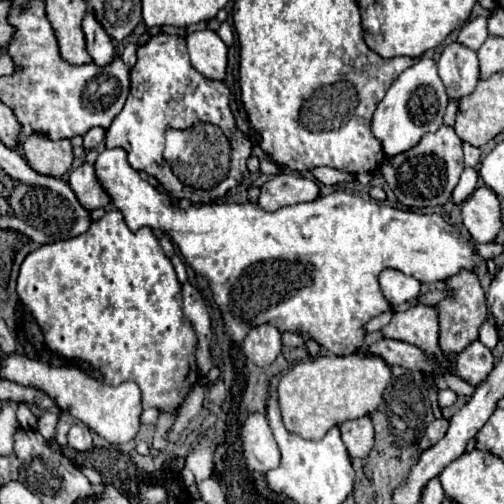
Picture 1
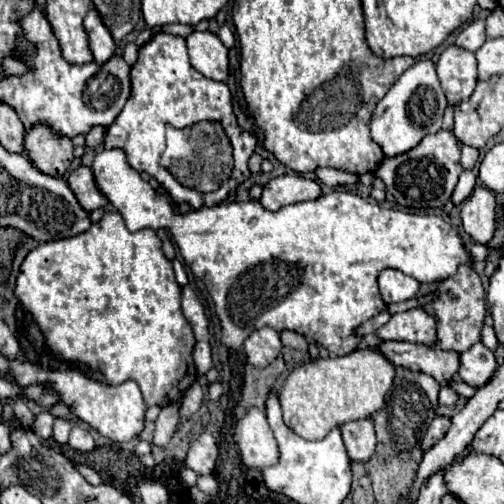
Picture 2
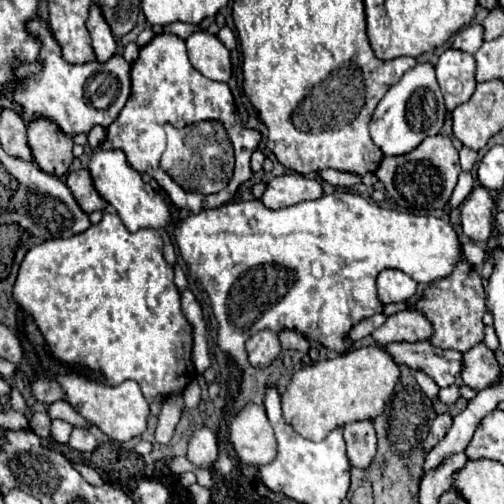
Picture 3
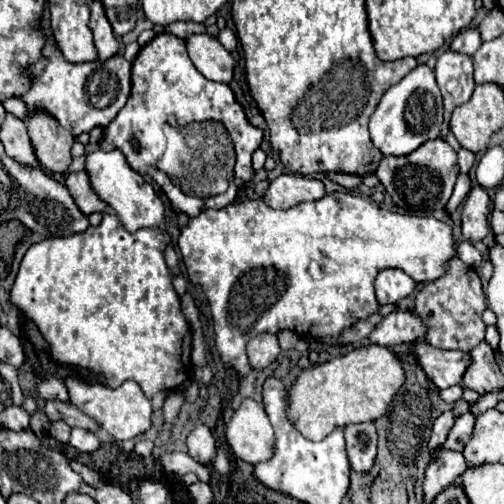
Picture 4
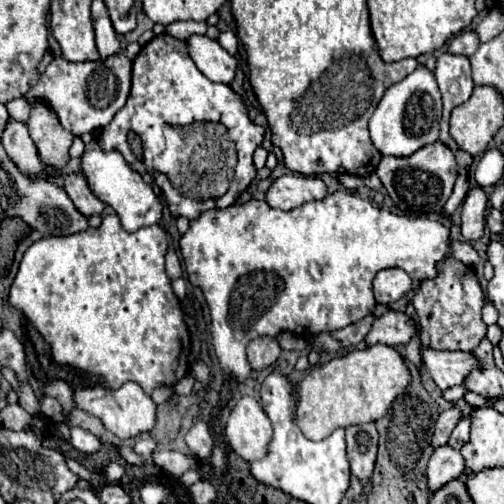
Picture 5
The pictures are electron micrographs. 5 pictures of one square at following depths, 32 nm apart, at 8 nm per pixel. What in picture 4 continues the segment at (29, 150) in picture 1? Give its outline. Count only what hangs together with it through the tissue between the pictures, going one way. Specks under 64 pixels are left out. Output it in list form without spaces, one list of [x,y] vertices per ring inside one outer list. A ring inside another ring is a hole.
[[[32,112],[26,126],[40,168],[52,176],[64,174],[72,162],[70,148],[74,136],[60,128],[60,124],[46,112]]]

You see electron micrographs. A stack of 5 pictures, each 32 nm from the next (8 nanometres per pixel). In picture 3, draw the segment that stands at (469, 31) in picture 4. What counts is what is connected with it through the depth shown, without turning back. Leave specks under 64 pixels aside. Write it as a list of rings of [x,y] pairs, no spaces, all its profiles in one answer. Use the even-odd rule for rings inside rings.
[[[470,24],[470,26],[466,26],[464,30],[460,30],[456,34],[452,46],[458,48],[458,50],[474,54],[482,44],[484,44],[484,28],[482,28],[482,24]]]

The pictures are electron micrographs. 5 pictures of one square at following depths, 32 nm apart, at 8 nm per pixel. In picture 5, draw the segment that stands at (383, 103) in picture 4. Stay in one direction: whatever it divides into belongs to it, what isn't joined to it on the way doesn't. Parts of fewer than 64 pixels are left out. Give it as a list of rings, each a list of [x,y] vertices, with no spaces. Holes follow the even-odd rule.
[[[418,66],[404,80],[392,84],[370,118],[370,138],[382,156],[410,156],[418,148],[436,142],[442,120],[442,96],[434,74]]]

